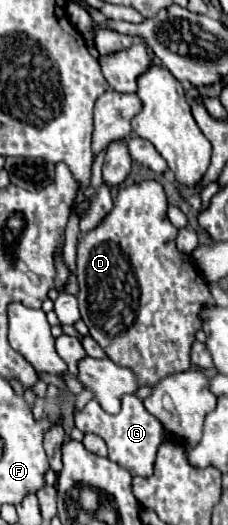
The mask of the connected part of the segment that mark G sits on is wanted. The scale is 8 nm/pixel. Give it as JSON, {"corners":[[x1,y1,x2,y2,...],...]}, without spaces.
{"corners":[[124,395,122,397,122,409,120,413,116,415,110,415,106,413,100,403,96,399,92,399,80,413,74,415,76,419,76,427,82,431,82,433,96,433,100,435,106,445,108,445,108,459,116,461,120,467,124,467,132,477,144,477,148,479,154,471,154,459,156,459,156,453,158,453,158,447,166,441,176,441,178,445,186,445,184,439,178,439,176,435,170,435,164,425,154,417,150,415,142,401,136,397,136,395]]}

